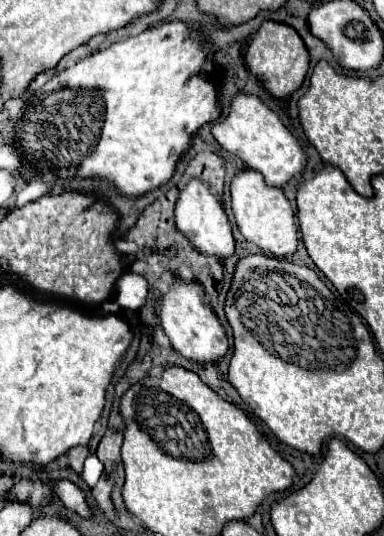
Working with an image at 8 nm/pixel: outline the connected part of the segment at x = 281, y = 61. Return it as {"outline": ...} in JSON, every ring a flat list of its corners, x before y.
{"outline":[[263,21,259,33,255,33,253,39,255,41,249,43,245,53,245,63,251,75,255,75,261,81,261,85,275,97,287,97,295,89,299,89,309,67,307,47,299,37,299,33,293,27,287,27,285,23]]}

